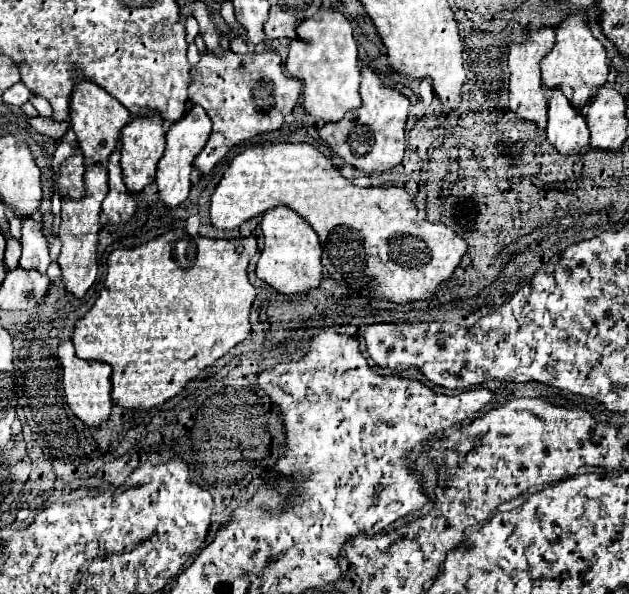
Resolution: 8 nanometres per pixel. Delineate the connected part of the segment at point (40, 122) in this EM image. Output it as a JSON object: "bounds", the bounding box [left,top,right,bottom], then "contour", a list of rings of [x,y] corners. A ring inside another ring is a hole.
{"bounds":[28,116,71,139],"contour":[[[36,116],[28,120],[29,125],[38,133],[53,139],[61,138],[71,124],[67,121],[56,122],[50,117]]]}

